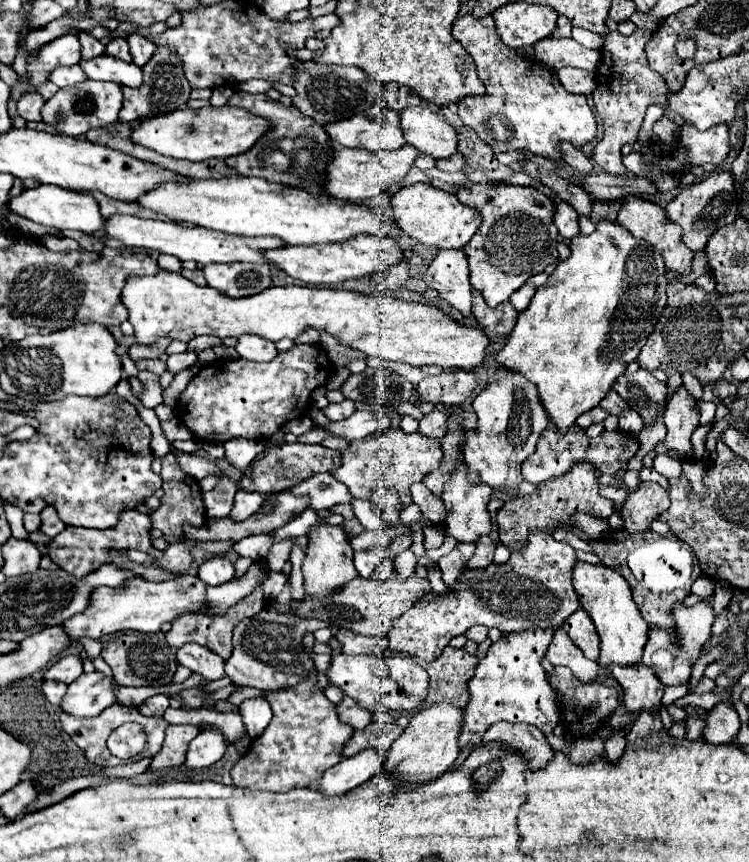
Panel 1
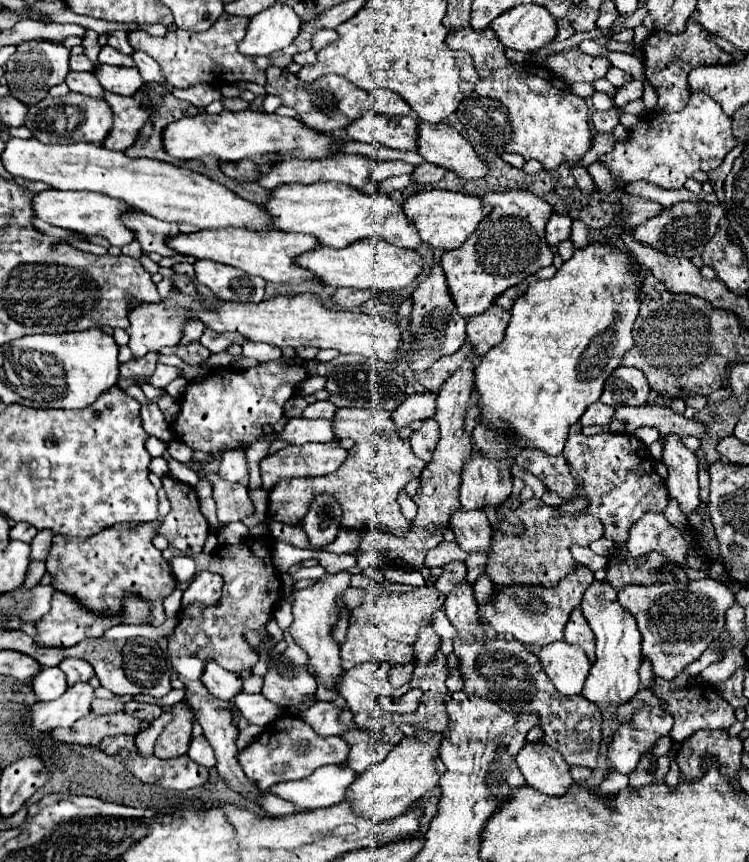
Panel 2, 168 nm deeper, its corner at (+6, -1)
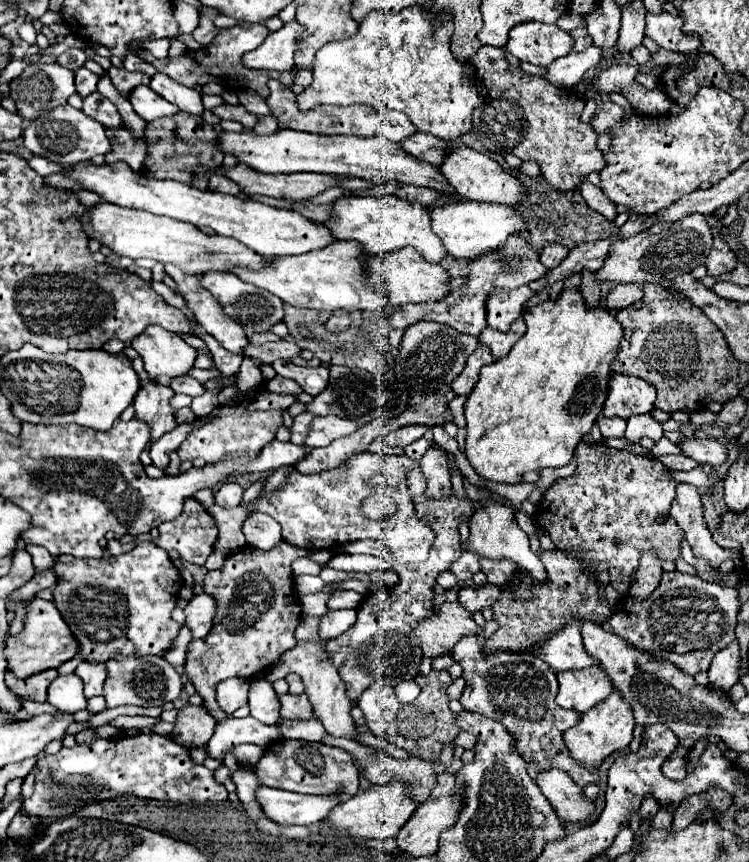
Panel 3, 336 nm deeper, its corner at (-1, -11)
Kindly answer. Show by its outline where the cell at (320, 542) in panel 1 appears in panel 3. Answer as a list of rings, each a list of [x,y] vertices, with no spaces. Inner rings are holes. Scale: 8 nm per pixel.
[[[324,638],[298,642],[290,652],[286,652],[286,656],[282,656],[282,660],[278,664],[274,664],[274,668],[270,668],[266,672],[266,680],[276,682],[280,678],[286,678],[286,674],[290,674],[290,672],[300,674],[300,678],[304,682],[304,690],[308,694],[308,700],[314,706],[314,714],[318,720],[322,720],[326,732],[332,736],[354,738],[354,734],[356,734],[354,718],[350,716],[352,702],[346,694],[346,686],[342,684],[342,678],[338,676],[338,670],[334,668],[334,664],[330,664],[330,656],[326,652],[326,642],[328,640],[324,640]]]

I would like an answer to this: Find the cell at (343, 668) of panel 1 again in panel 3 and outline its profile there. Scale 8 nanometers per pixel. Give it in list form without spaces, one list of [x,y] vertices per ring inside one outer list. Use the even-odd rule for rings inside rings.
[[[432,670],[426,676],[418,674],[416,682],[420,684],[422,692],[410,704],[400,704],[392,686],[386,684],[386,680],[378,680],[372,686],[368,686],[360,694],[356,704],[362,710],[370,730],[378,738],[388,740],[414,756],[422,756],[424,760],[436,760],[442,746],[448,742],[454,742],[454,738],[460,734],[458,726],[454,726],[454,722],[452,722],[452,710],[448,708],[446,688],[452,684],[452,678],[446,670]]]

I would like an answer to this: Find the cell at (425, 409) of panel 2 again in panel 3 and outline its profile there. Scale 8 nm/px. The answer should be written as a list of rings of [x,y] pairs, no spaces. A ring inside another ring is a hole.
[[[410,424],[410,426],[406,426],[406,428],[398,428],[396,432],[384,436],[382,440],[384,440],[388,446],[400,446],[400,448],[404,448],[404,446],[412,444],[414,440],[422,438],[426,432],[428,432],[428,428],[422,428],[422,424]]]

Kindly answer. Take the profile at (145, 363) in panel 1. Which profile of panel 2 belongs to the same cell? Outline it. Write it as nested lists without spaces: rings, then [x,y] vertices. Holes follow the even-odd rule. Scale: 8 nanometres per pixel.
[[[157,364],[157,370],[155,370],[153,378],[151,378],[151,384],[153,386],[159,386],[159,388],[165,388],[175,378],[179,378],[179,368],[165,366],[165,364]]]

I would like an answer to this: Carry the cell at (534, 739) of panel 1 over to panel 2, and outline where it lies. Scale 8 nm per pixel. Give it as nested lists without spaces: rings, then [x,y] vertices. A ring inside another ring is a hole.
[[[543,742],[525,744],[517,756],[517,764],[527,784],[547,796],[563,796],[569,786],[573,786],[569,766],[563,762],[563,756],[555,748],[543,746]]]

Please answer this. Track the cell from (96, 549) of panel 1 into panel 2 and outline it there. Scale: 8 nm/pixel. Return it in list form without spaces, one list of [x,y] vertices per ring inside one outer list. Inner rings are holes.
[[[157,524],[141,526],[113,526],[111,530],[91,538],[59,538],[53,536],[53,546],[47,558],[47,572],[51,574],[51,586],[63,594],[71,594],[77,602],[93,614],[123,614],[123,600],[127,594],[135,594],[145,602],[151,602],[151,616],[147,624],[161,626],[165,622],[163,598],[175,590],[175,578],[171,564],[153,546]]]

